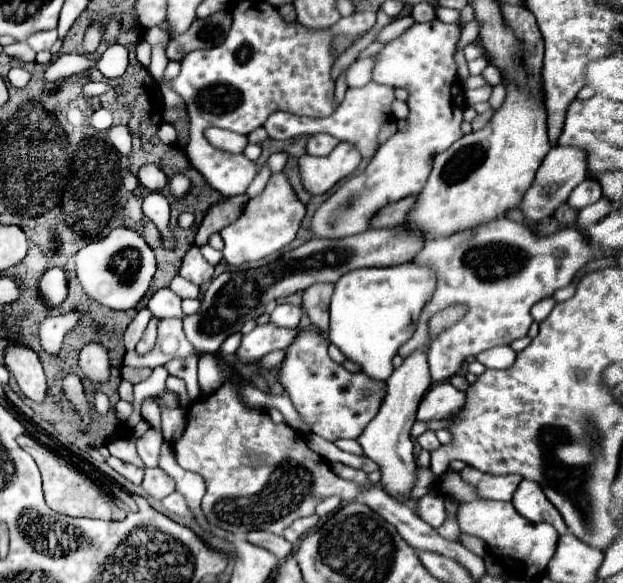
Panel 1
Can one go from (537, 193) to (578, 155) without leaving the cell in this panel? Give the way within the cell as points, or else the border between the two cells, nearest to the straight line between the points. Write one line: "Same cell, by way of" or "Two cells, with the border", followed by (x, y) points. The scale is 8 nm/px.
Same cell, by way of (549, 177)

